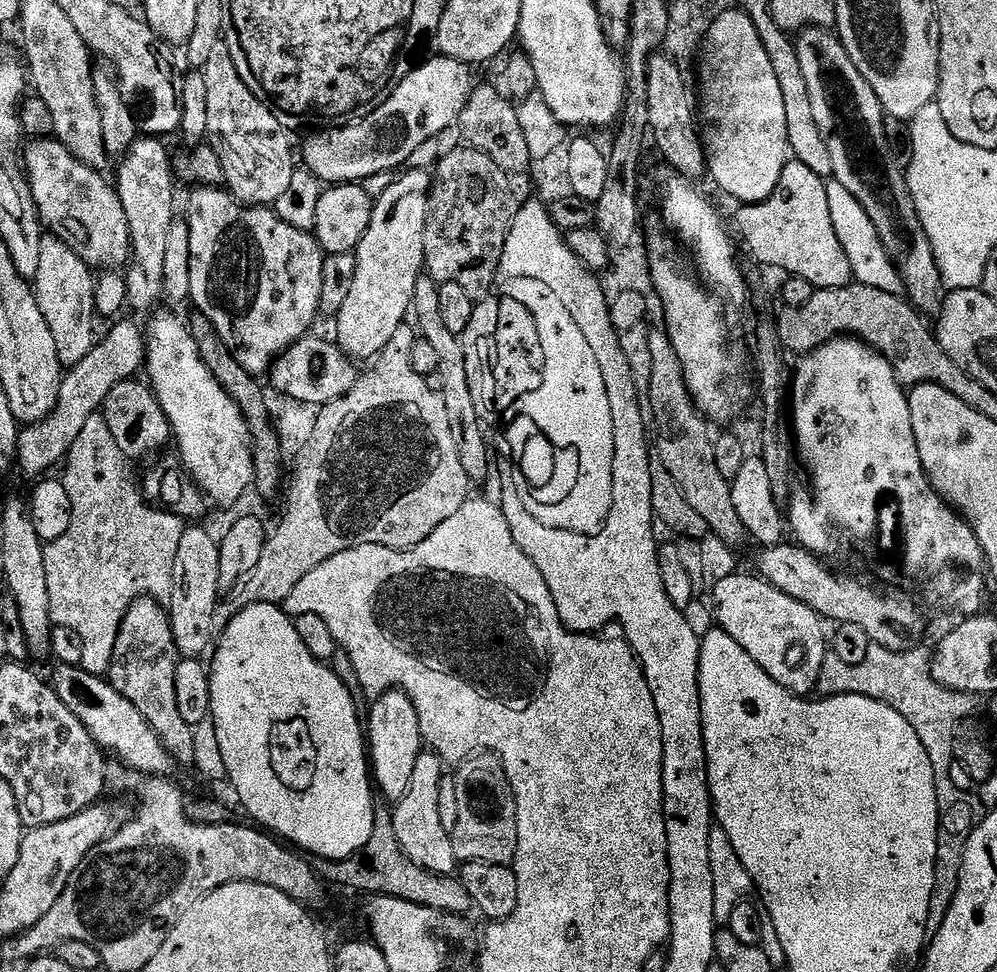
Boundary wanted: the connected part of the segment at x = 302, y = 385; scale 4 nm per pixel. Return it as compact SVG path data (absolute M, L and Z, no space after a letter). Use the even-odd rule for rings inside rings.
M315 334L302 337L284 351L283 356L273 363L270 369L270 386L299 402L312 402L321 405L341 400L355 386L358 379L357 365L340 351L335 343L327 344Z

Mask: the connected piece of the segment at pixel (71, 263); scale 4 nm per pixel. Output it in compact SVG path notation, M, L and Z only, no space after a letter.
M56 234L48 235L40 242L34 291L38 306L42 310L42 318L46 318L50 334L54 334L54 346L58 346L61 365L69 369L82 362L82 358L86 358L94 343L92 316L97 315L94 276L92 280L91 274L88 273L91 272L89 265L84 263L67 239L59 235L56 237Z

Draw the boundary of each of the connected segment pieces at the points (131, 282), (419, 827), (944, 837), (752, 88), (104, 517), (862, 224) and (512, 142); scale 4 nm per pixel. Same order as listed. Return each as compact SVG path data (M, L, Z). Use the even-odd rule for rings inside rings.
M141 135L123 153L114 187L122 202L128 237L132 243L130 263L126 268L127 303L136 308L148 308L161 299L162 268L165 261L166 234L173 219L172 203L176 200L176 184L168 169L170 160L163 139Z
M421 751L420 757L414 762L408 789L401 800L395 801L396 813L390 816L396 842L410 858L410 862L422 866L424 872L433 872L439 876L455 873L458 868L451 835L442 826L442 814L438 814L438 790L441 780L446 776L443 770L442 761L435 752Z
M872 646L866 658L858 665L847 665L836 657L829 654L822 662L822 674L816 683L816 692L821 697L845 696L846 694L858 694L866 698L874 698L902 714L910 726L914 726L914 734L922 738L922 746L926 746L926 754L930 754L930 762L934 766L936 775L936 787L940 789L938 794L938 810L940 811L940 835L935 837L935 862L934 862L934 884L952 884L960 880L960 867L964 861L965 838L972 833L978 823L976 816L976 800L972 792L963 792L954 786L950 778L950 768L954 761L954 736L959 724L969 719L978 704L977 697L969 692L955 692L949 688L943 688L934 678L932 673L933 653L924 649L924 646L912 648L909 652L891 652L885 648Z
M739 10L726 12L712 21L703 42L703 56L704 61L700 64L698 116L702 121L707 175L726 195L740 200L741 205L757 204L774 194L774 186L778 186L782 170L790 159L786 105L782 102L782 88L778 86L774 66L766 55L766 46L762 46L762 38L758 38L758 30L754 30L748 15Z
M85 434L77 438L60 478L70 499L70 530L44 550L53 625L68 629L79 639L81 636L94 651L104 654L116 647L118 614L123 614L139 596L171 601L174 554L186 527L173 512L120 497L112 485L116 480L112 463L120 455L110 435Z
M835 182L828 184L826 198L830 198L830 222L834 222L834 234L838 234L838 242L842 242L846 258L850 258L850 270L855 283L888 291L892 295L901 295L900 272L889 260L884 243L878 238L878 230L874 230L874 222L870 222L868 211L855 200L850 190L846 190L846 186Z
M492 86L477 87L472 97L466 102L458 121L458 129L464 135L463 143L469 148L477 148L488 153L488 157L496 164L501 173L527 173L531 166L530 149L523 137L521 126L516 117L517 109L511 103L503 100Z

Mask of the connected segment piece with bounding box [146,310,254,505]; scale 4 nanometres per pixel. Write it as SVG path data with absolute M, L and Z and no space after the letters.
M171 311L160 312L149 324L146 324L146 377L147 383L156 393L156 401L166 414L172 428L174 444L180 447L178 459L193 480L200 485L204 495L213 505L232 504L247 488L254 484L252 471L252 449L248 428L240 414L238 406L227 396L226 390L215 380L214 374L207 369L206 363L199 357L198 346L191 337L187 323L179 320Z

